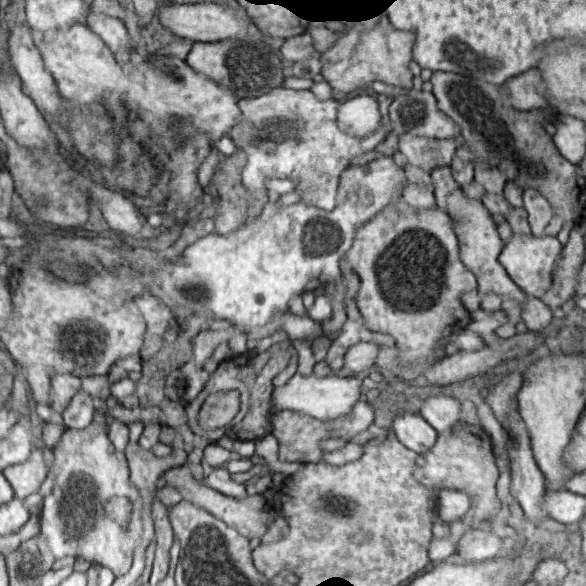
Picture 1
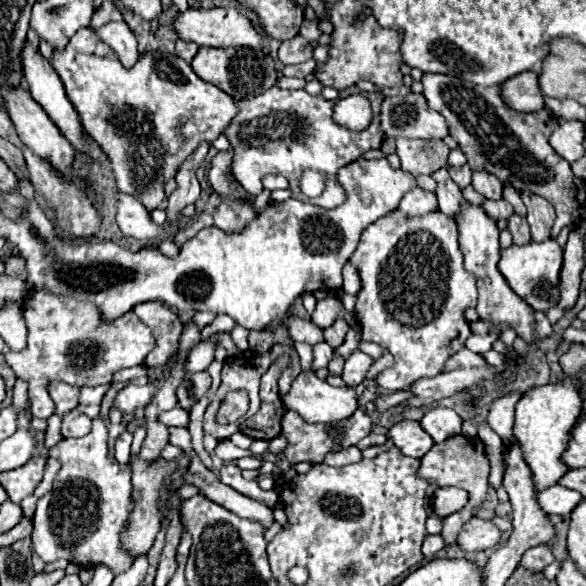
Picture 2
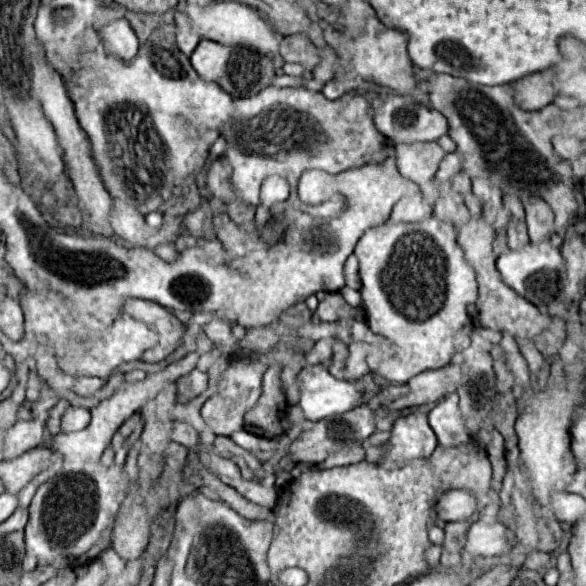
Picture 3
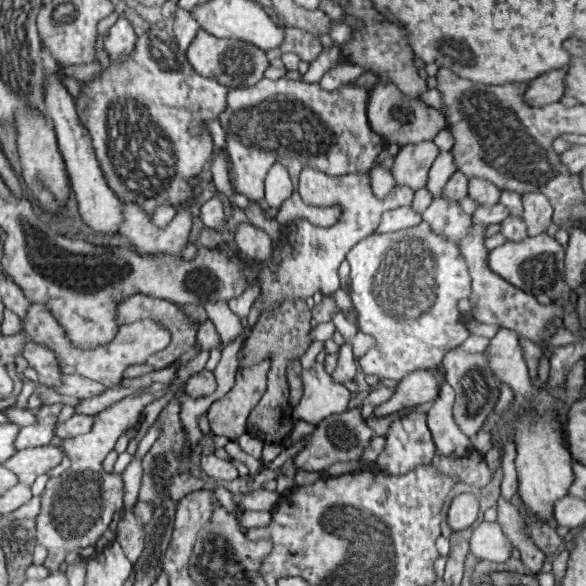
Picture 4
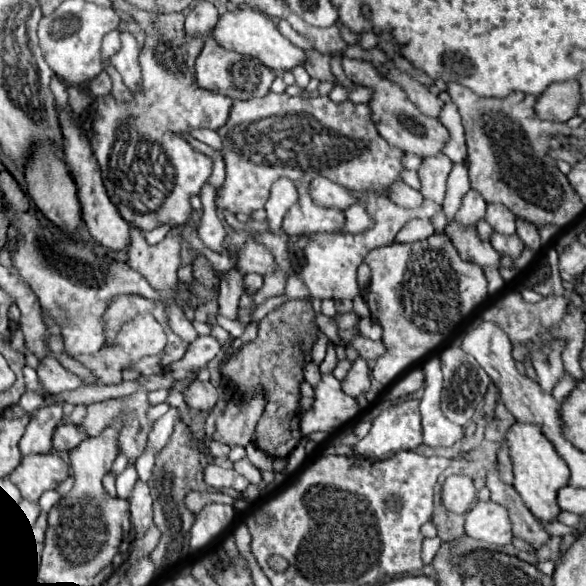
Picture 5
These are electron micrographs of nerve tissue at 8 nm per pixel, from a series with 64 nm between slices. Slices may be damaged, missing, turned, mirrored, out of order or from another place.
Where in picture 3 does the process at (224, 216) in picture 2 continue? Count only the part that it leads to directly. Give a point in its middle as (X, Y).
(241, 240)

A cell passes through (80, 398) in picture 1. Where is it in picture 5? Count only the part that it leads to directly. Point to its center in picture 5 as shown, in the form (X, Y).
(68, 436)

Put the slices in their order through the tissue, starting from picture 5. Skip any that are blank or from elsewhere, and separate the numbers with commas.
5, 4, 3, 2, 1

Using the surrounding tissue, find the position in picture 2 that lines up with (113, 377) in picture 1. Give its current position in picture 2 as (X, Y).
(115, 385)

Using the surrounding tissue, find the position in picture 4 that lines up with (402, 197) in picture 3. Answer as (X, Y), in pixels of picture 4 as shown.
(392, 203)

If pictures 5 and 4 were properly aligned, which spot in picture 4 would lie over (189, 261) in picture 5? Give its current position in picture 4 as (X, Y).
(199, 248)

